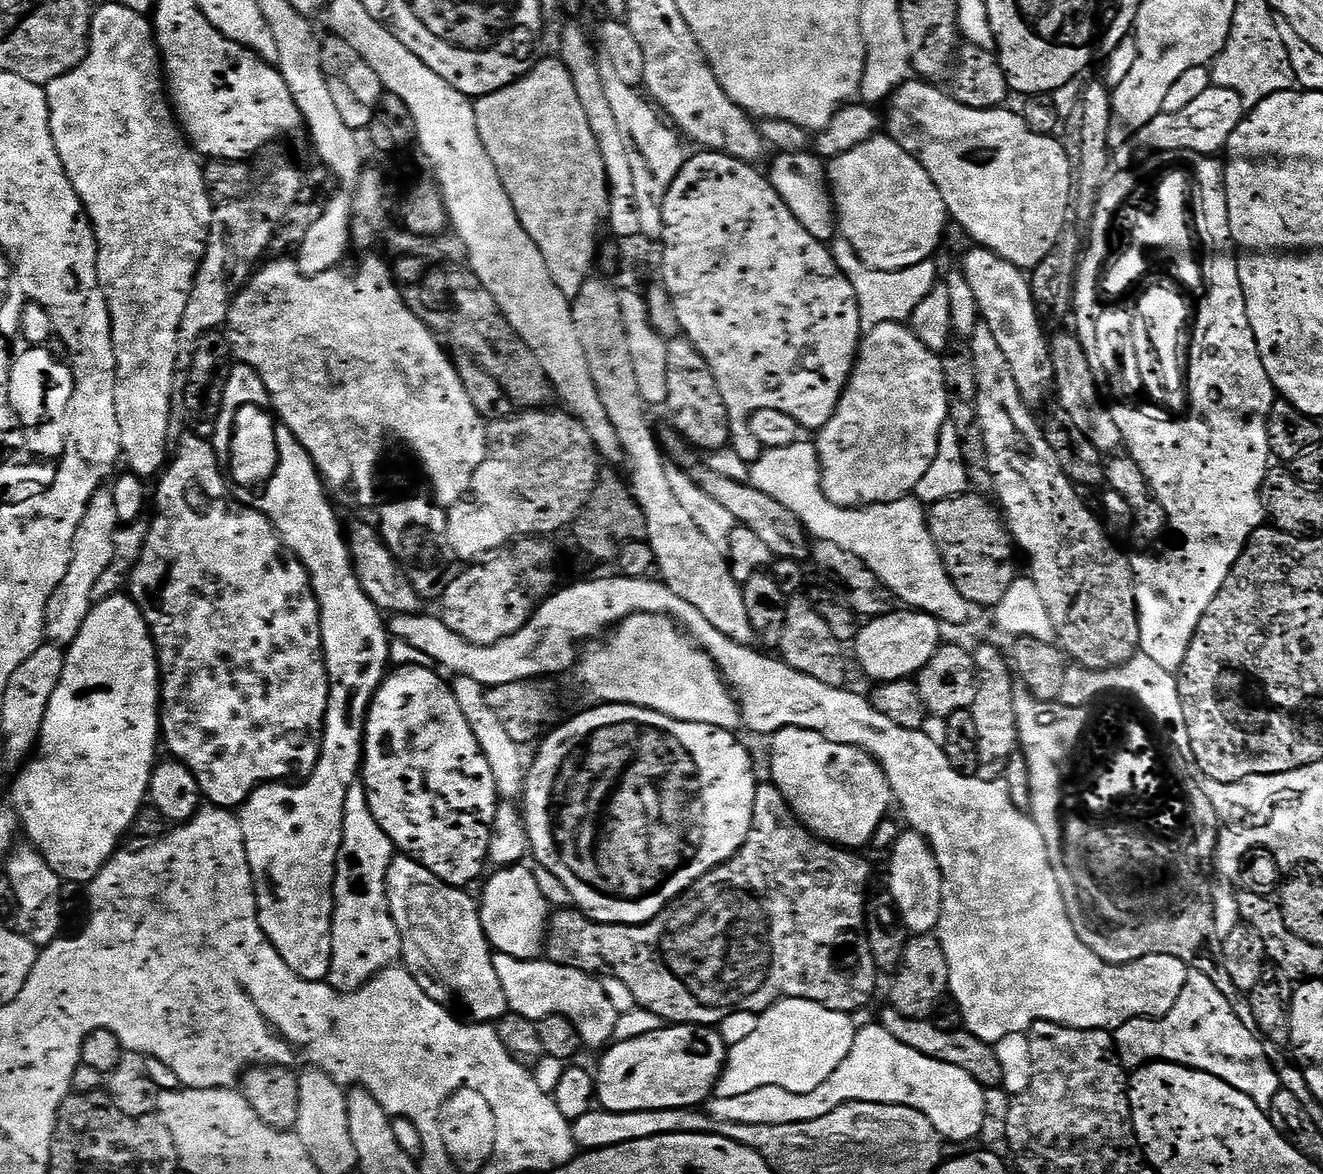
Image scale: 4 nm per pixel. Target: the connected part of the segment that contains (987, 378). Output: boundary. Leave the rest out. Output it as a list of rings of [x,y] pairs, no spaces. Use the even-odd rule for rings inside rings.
[[[978,323],[968,345],[970,354],[974,354],[974,371],[978,374],[976,413],[986,442],[986,458],[992,475],[991,491],[996,492],[999,511],[1017,549],[1032,567],[1030,575],[1038,586],[1038,594],[1042,594],[1042,602],[1046,602],[1056,639],[1077,665],[1097,670],[1119,668],[1137,655],[1140,647],[1132,561],[1112,545],[1113,537],[1106,531],[1101,517],[1088,509],[1075,494],[1075,484],[1063,473],[1055,451],[1047,442],[1041,421],[1038,418],[1036,421],[1032,413],[1035,411],[1022,398],[1018,382],[1014,382],[1014,370],[1010,370],[1010,362],[1002,346],[998,346],[994,330],[990,330],[986,323]]]

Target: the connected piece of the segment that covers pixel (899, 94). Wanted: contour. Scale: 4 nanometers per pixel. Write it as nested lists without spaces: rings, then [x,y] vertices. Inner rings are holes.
[[[910,78],[897,92],[892,93],[887,101],[888,116],[886,112],[886,132],[891,136],[894,142],[902,146],[906,153],[912,155],[929,172],[930,178],[938,186],[938,191],[942,194],[942,200],[948,207],[948,215],[953,221],[957,220],[970,235],[973,236],[975,243],[981,247],[998,253],[1004,261],[1010,262],[1014,267],[1023,272],[1030,272],[1041,264],[1043,258],[1046,258],[1050,250],[1053,249],[1054,242],[1066,230],[1066,218],[1070,216],[1072,206],[1072,197],[1074,194],[1074,166],[1065,150],[1065,148],[1056,140],[1057,137],[1040,135],[1032,132],[1020,115],[1008,109],[1008,106],[998,108],[987,108],[986,110],[974,110],[970,106],[962,106],[947,91],[944,92],[935,83],[929,82],[923,78]]]

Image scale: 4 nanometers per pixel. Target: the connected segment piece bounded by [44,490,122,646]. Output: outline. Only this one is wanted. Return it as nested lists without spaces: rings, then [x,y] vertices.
[[[110,490],[96,492],[94,498],[90,498],[86,514],[74,534],[72,561],[66,570],[66,578],[62,578],[58,590],[50,594],[50,602],[46,606],[44,635],[51,643],[67,646],[78,638],[78,630],[82,630],[82,622],[86,622],[93,606],[94,585],[101,574],[106,574],[110,558],[114,558],[114,534],[121,527],[118,506],[114,506],[114,494]]]

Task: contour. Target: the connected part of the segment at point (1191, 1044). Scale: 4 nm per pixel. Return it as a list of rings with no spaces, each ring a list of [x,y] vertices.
[[[1189,971],[1186,986],[1178,1002],[1159,1018],[1127,1020],[1115,1029],[1116,1053],[1125,1069],[1135,1070],[1153,1062],[1185,1064],[1206,1074],[1222,1078],[1234,1090],[1242,1090],[1258,1107],[1268,1110],[1278,1094],[1280,1079],[1264,1053],[1264,1044],[1255,1031],[1242,1026],[1242,1018],[1234,1014],[1226,994],[1206,978],[1206,974]]]

